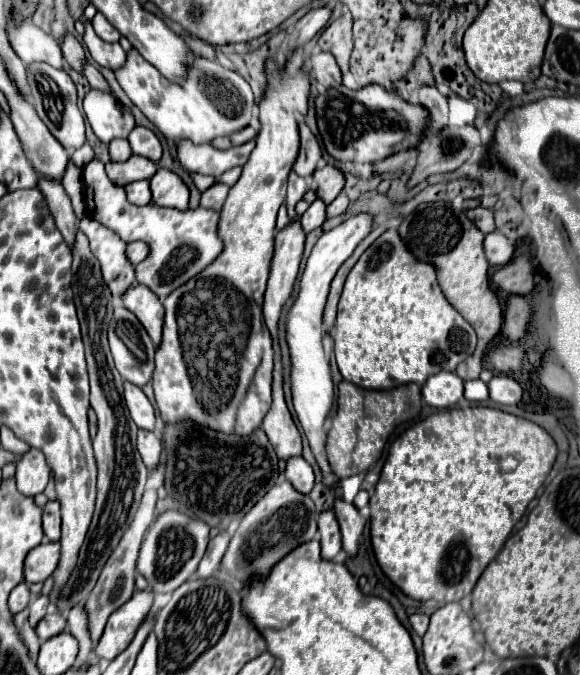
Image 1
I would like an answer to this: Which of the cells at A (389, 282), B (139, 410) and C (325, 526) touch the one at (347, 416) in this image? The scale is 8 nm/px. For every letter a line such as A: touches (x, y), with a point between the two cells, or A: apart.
A: touches (380, 389)
B: apart
C: apart

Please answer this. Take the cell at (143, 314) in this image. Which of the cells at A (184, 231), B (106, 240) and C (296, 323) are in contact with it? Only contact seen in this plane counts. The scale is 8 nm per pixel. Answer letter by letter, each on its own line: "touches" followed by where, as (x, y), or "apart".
A: touches (150, 290)
B: touches (127, 290)
C: apart

